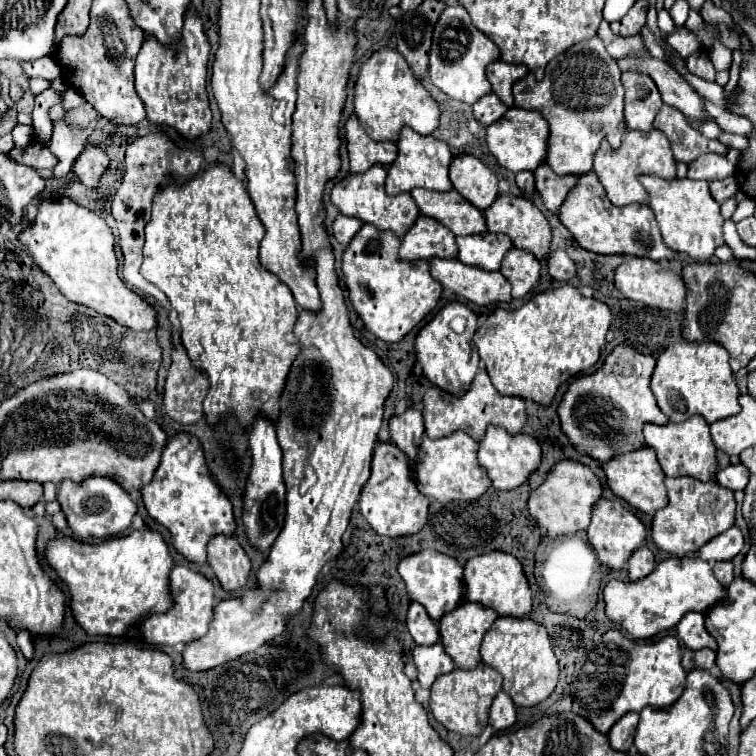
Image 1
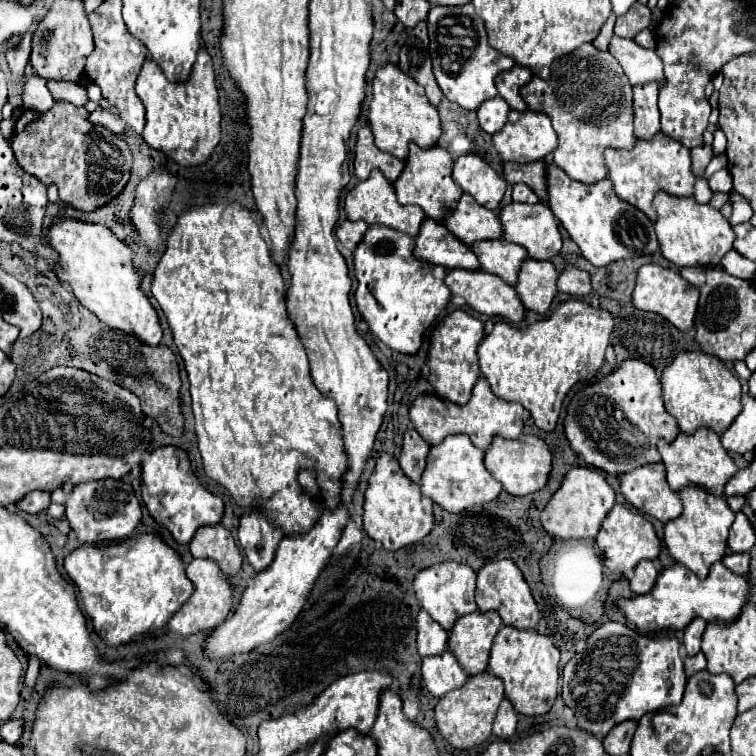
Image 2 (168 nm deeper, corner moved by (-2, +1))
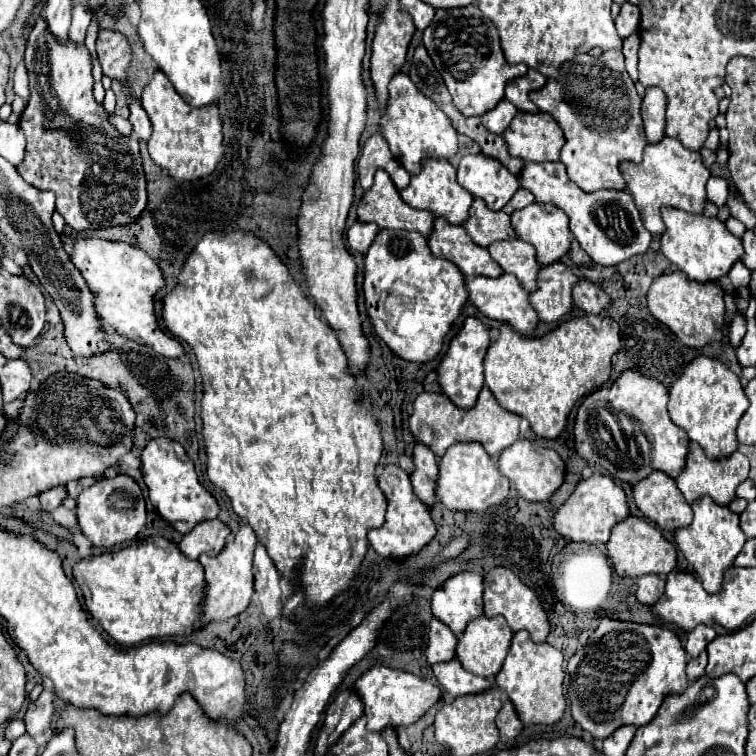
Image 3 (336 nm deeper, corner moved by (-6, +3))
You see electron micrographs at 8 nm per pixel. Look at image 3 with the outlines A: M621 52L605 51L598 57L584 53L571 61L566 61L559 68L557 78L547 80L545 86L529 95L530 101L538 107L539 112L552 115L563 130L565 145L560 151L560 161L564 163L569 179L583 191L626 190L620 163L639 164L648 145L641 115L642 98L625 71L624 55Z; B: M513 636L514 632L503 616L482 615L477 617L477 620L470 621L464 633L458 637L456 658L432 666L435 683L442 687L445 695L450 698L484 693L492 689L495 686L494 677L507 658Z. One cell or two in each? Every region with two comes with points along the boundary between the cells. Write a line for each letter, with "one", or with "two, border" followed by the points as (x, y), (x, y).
A: one
B: two, border (456, 657), (458, 662), (471, 673), (493, 678)

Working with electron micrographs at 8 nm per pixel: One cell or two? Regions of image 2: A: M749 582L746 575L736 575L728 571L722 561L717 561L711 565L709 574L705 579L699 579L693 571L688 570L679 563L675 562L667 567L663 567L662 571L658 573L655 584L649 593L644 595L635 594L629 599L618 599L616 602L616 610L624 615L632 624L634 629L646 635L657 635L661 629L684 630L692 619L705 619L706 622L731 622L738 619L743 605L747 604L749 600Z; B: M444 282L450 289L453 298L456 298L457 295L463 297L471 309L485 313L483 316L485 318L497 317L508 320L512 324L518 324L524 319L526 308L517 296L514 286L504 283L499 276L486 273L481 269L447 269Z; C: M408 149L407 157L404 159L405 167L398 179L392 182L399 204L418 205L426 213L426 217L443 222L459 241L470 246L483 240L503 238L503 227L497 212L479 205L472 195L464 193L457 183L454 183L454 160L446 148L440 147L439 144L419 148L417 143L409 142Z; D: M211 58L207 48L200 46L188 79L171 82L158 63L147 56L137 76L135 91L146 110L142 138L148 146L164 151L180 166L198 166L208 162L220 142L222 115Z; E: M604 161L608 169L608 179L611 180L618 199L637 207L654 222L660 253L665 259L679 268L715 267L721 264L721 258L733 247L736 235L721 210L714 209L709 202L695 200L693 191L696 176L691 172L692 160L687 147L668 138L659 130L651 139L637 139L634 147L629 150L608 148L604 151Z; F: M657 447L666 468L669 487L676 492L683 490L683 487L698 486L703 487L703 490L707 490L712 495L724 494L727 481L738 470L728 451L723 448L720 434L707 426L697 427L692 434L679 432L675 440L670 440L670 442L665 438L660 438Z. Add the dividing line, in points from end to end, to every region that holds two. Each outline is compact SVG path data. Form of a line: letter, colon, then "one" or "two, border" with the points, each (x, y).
A: one
B: one
C: two, border (463, 192), (456, 200), (454, 206), (450, 207), (443, 214), (443, 221)
D: one
E: two, border (692, 196), (683, 197), (659, 190), (651, 201), (656, 214), (654, 222)
F: one

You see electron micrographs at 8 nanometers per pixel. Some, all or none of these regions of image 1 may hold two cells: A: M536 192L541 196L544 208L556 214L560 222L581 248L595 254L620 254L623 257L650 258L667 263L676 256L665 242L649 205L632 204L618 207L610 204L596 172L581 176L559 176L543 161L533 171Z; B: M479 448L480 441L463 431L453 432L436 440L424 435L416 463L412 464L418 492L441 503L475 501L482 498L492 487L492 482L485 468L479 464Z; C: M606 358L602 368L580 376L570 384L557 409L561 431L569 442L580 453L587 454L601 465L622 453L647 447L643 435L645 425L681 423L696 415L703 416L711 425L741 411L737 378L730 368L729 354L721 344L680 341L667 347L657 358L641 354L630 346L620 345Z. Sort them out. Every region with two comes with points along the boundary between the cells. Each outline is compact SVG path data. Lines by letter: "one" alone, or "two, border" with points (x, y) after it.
A: two, border (578, 177), (566, 193), (557, 209), (556, 215)
B: one
C: two, border (656, 358), (649, 386), (656, 404), (670, 421)

